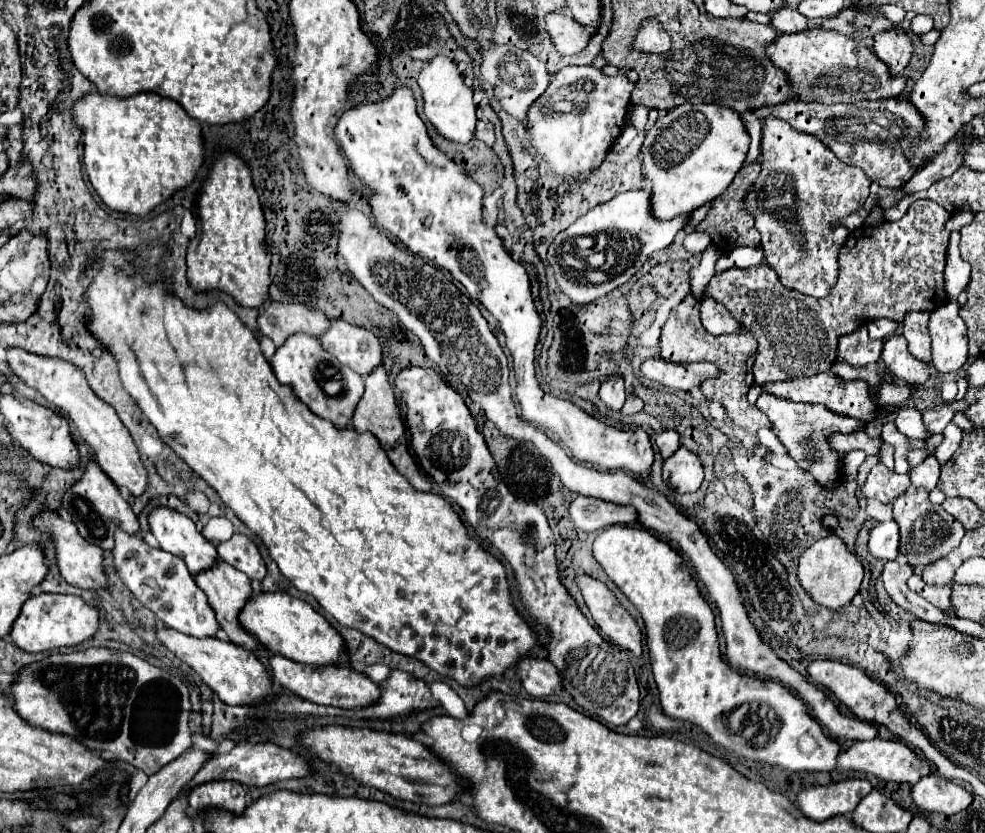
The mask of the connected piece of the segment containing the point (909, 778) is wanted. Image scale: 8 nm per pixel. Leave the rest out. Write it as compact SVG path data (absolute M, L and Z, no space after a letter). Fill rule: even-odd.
M871 739L871 741L855 741L849 749L841 751L837 757L837 771L859 771L875 775L881 781L893 781L893 783L917 783L921 777L929 775L929 761L921 759L913 749L909 749L905 743L897 739Z

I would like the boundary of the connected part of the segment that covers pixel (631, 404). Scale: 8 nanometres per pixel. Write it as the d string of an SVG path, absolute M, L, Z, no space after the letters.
M627 397L625 405L623 405L623 409L621 409L621 415L629 417L629 415L635 415L635 413L639 413L639 411L643 411L643 401L641 401L639 397Z

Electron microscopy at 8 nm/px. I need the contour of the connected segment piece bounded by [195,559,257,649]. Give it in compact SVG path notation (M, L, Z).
M219 559L213 567L203 569L201 573L197 573L195 583L197 583L197 587L201 587L201 591L207 595L209 605L213 607L215 617L217 617L221 629L225 631L225 635L227 635L233 643L237 643L237 645L245 645L247 649L255 649L255 647L257 647L257 641L255 641L249 633L245 633L245 631L239 627L239 621L237 621L237 615L241 613L245 601L251 597L251 579L245 577L245 573L233 569L229 563L225 563L225 561Z

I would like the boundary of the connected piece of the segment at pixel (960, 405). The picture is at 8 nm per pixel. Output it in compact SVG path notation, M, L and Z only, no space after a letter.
M953 401L949 407L941 409L941 411L931 411L931 409L925 409L921 415L923 415L923 423L927 427L927 433L929 435L935 435L935 433L943 433L943 429L947 427L947 423L951 421L953 413L955 411L963 411L965 409L965 401Z

